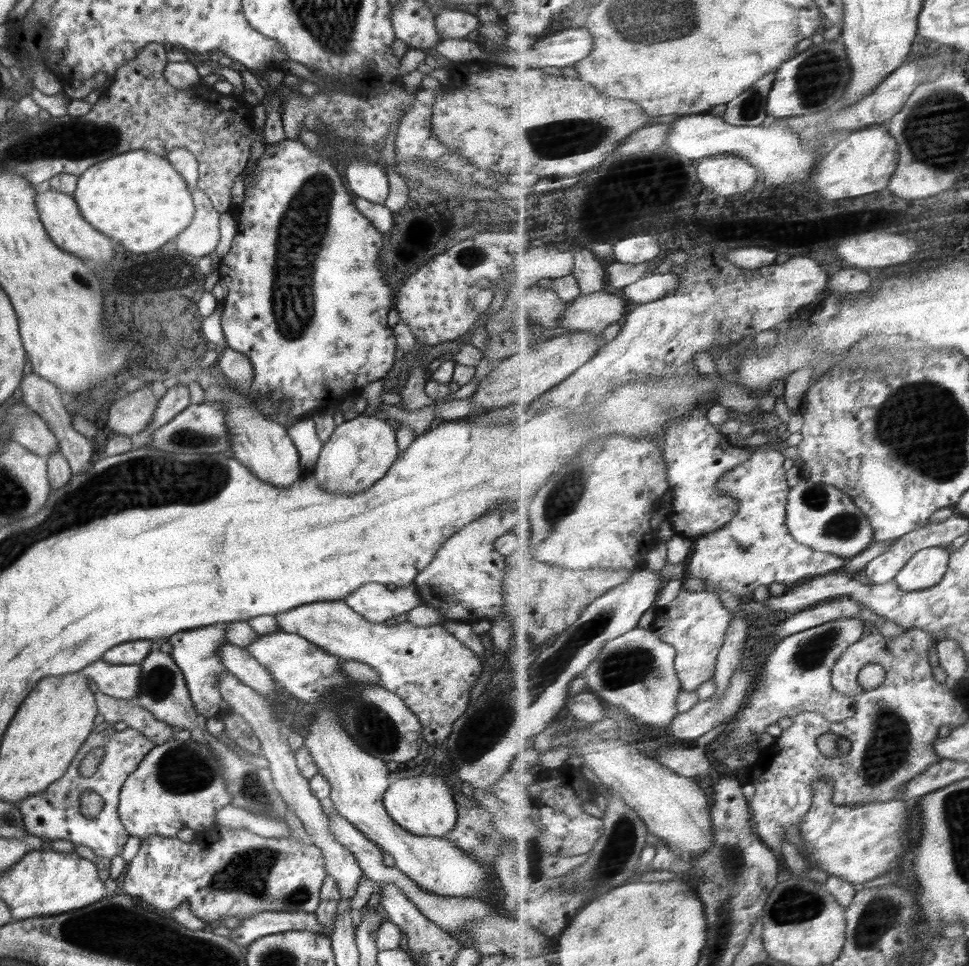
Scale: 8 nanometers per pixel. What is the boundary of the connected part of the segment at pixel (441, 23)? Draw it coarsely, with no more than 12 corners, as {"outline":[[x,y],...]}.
{"outline":[[441,10],[435,26],[442,40],[462,39],[484,18]]}

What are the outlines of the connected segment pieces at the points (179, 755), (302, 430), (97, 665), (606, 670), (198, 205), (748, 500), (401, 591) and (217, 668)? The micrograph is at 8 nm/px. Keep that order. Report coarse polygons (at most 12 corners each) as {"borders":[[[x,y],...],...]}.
{"borders":[[[204,743],[155,745],[120,788],[142,840],[212,828],[232,802]],[[310,415],[286,434],[303,472],[313,474],[323,443]],[[100,659],[80,673],[100,692],[133,702],[143,692],[140,665]],[[653,628],[606,644],[590,690],[658,734],[680,715],[676,646]],[[202,190],[176,248],[200,258],[218,246],[220,213]],[[775,443],[724,474],[741,500],[698,538],[687,578],[753,595],[840,573],[848,558],[794,538]],[[369,582],[343,601],[368,622],[394,622],[422,604],[414,583]],[[225,624],[168,637],[194,710],[218,714]]]}

